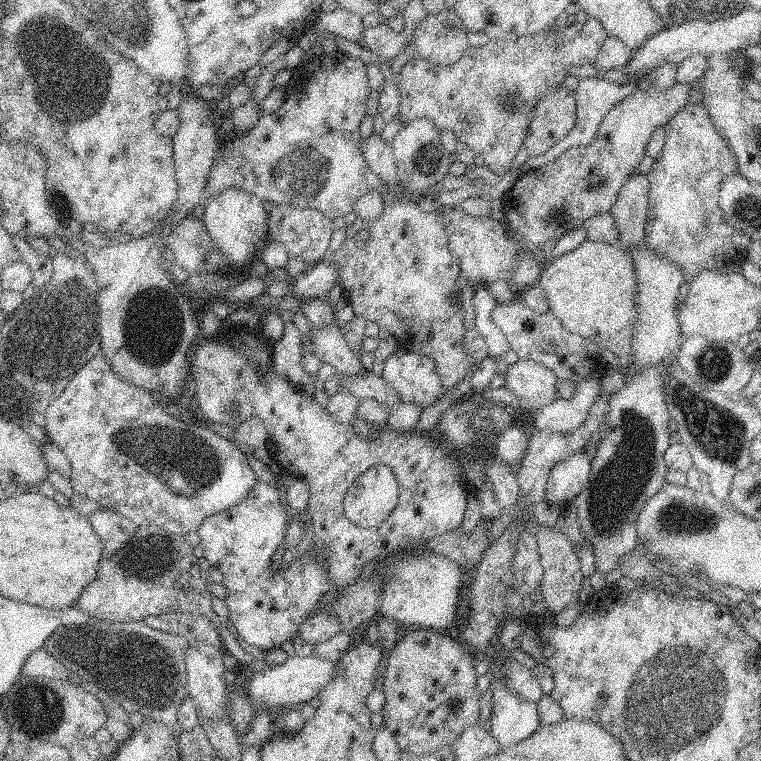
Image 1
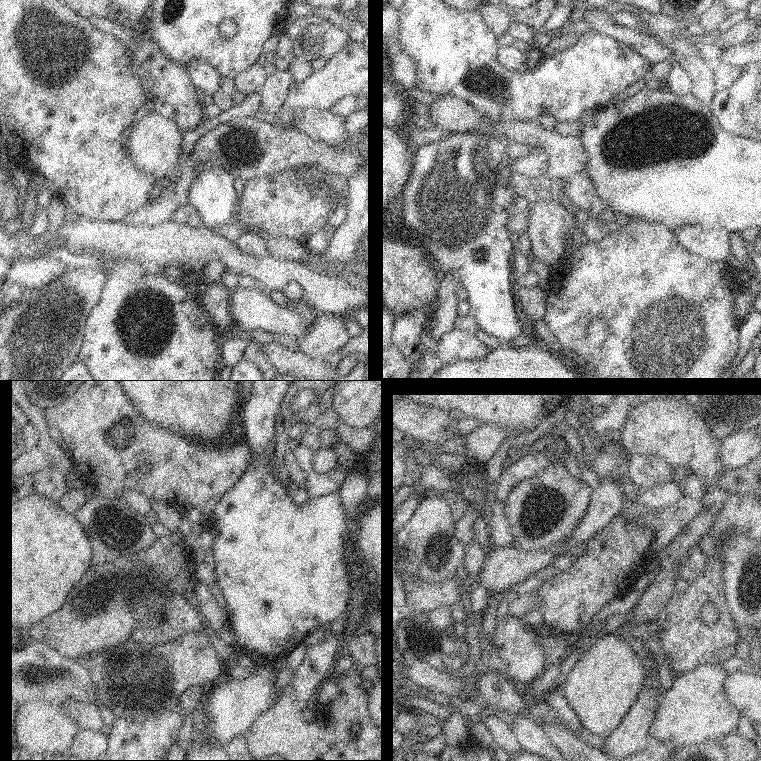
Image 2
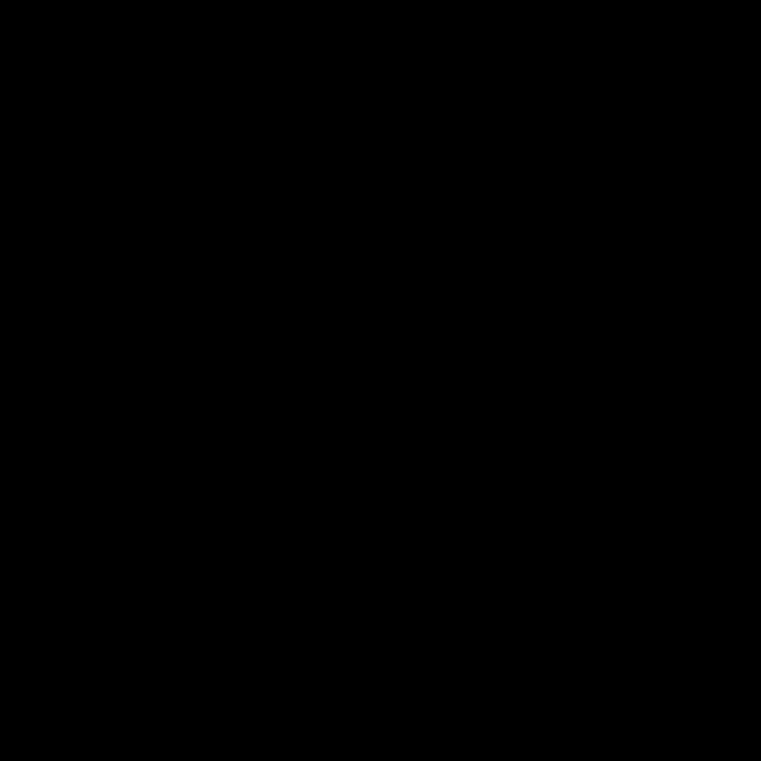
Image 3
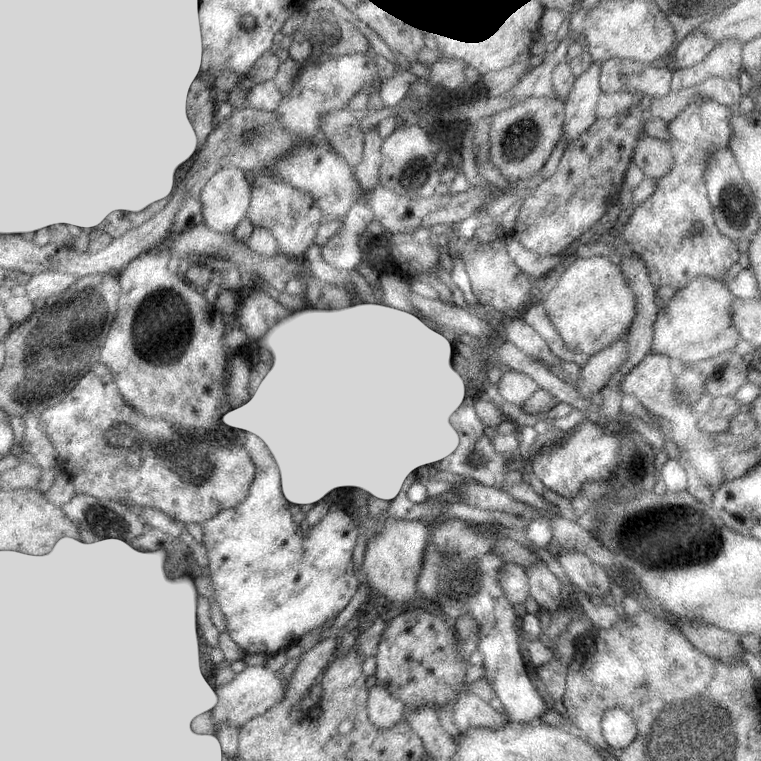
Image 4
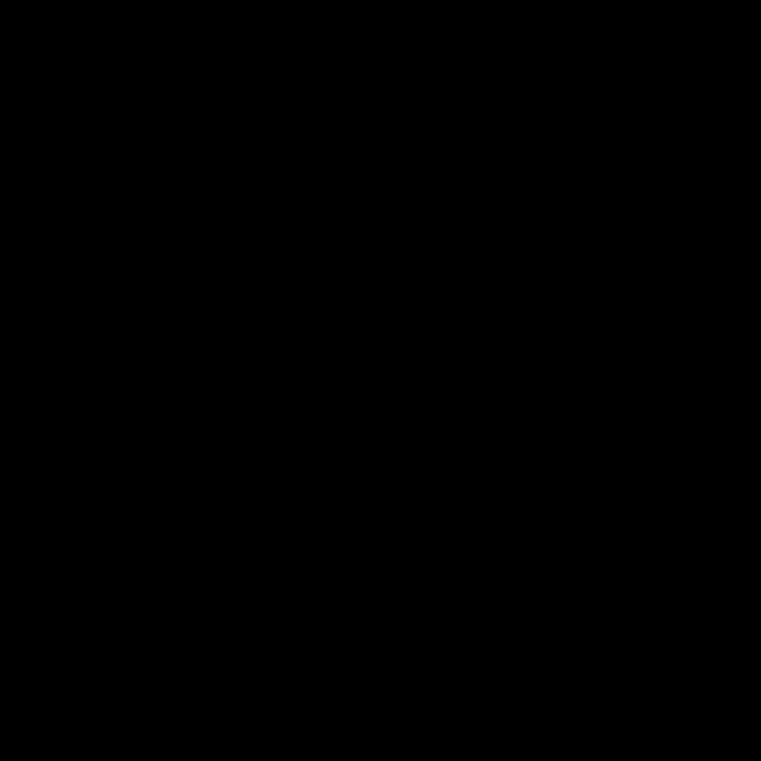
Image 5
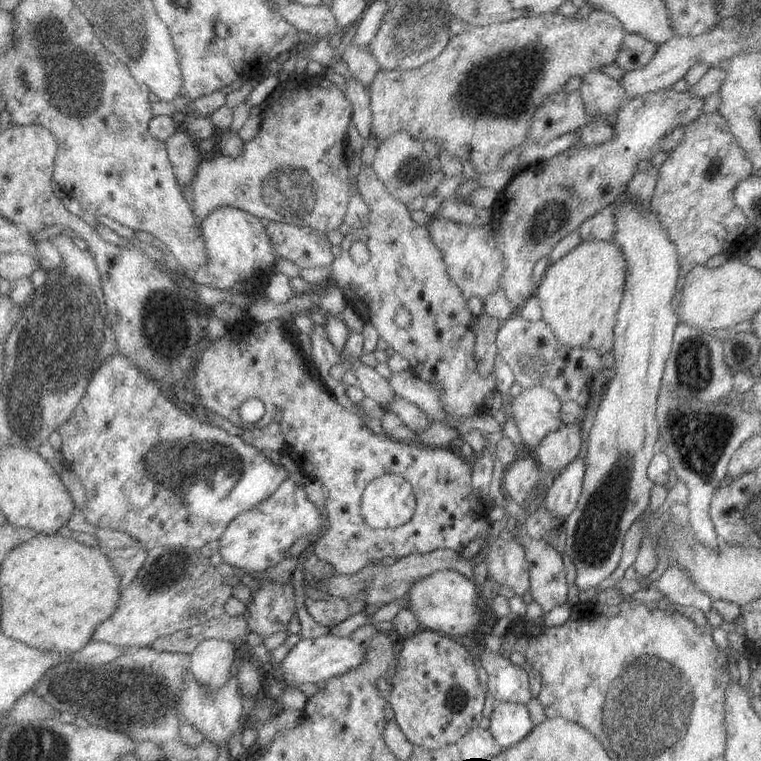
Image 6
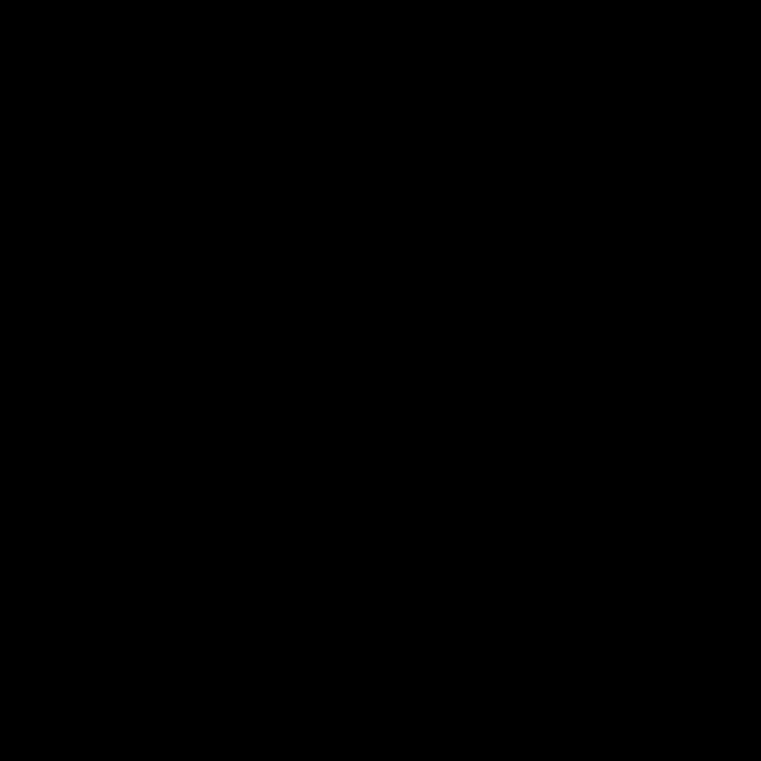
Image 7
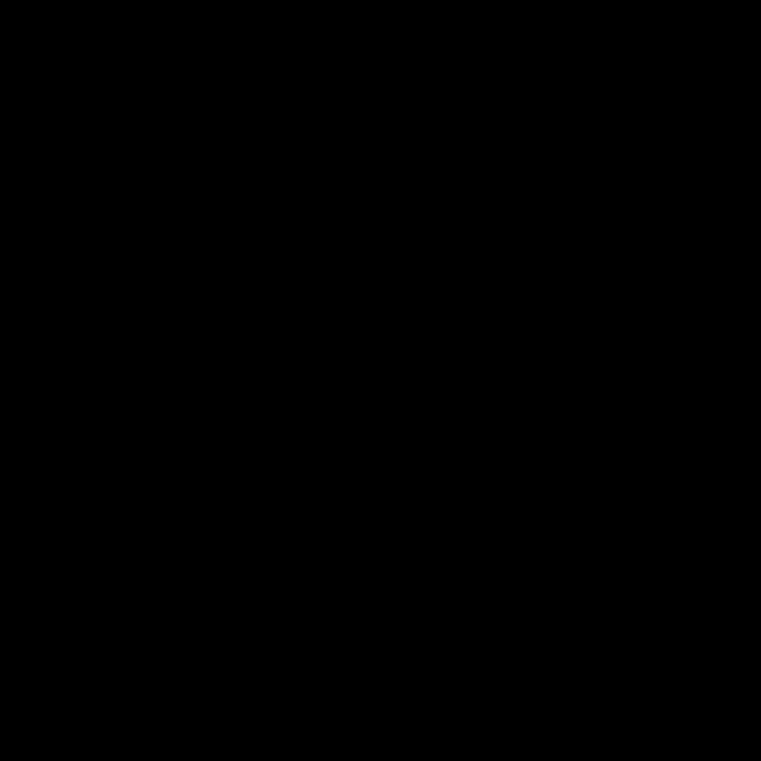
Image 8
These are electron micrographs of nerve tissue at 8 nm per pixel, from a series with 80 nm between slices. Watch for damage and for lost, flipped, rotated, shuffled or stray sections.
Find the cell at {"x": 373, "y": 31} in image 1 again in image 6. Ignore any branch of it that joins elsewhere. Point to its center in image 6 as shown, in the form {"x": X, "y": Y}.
{"x": 361, "y": 62}

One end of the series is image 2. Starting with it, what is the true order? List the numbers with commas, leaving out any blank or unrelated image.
2, 4, 1, 6

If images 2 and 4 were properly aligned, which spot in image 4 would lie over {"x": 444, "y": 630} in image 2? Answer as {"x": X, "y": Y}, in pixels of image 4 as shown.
{"x": 416, "y": 249}

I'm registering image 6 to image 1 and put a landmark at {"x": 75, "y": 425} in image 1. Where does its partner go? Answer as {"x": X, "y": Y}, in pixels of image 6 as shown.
{"x": 92, "y": 450}

